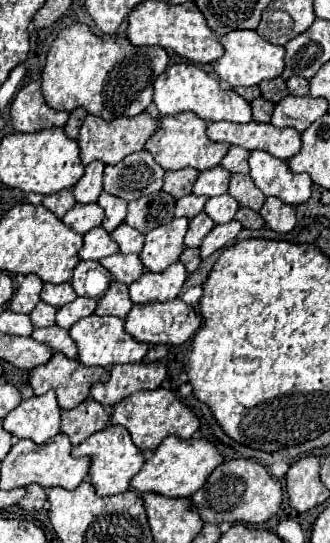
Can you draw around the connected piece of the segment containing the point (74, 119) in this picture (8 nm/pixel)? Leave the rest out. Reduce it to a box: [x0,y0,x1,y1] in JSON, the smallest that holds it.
[64,109,86,139]

